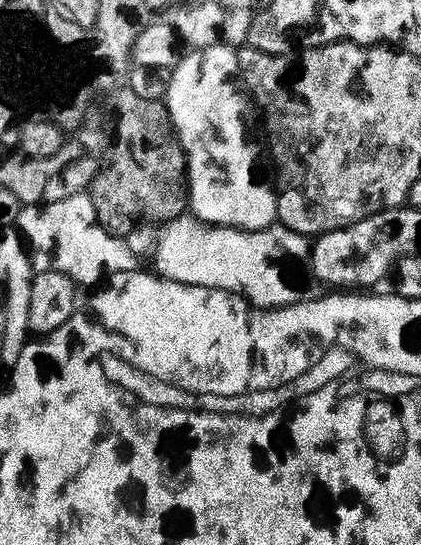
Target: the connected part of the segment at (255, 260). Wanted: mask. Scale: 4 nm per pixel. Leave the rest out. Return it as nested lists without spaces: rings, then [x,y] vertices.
[[[180,217],[170,220],[162,228],[159,244],[155,247],[155,267],[164,279],[175,283],[187,283],[191,287],[216,287],[233,291],[243,296],[252,307],[285,307],[296,302],[297,294],[287,284],[283,271],[279,268],[279,258],[293,247],[294,232],[282,225],[272,225],[260,231],[241,231],[238,227],[217,227],[194,217]]]

